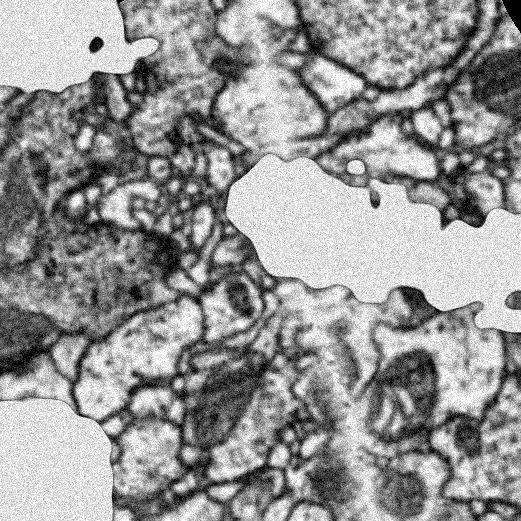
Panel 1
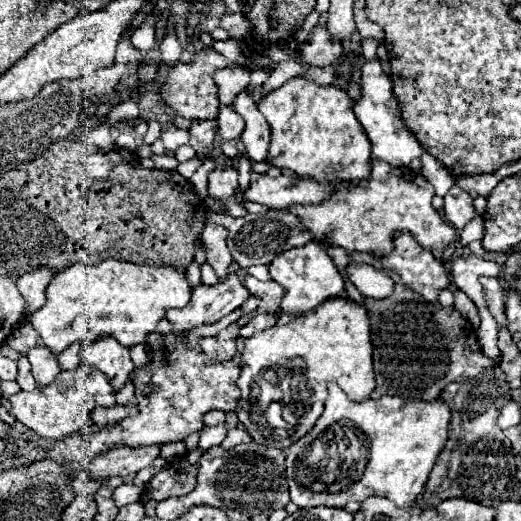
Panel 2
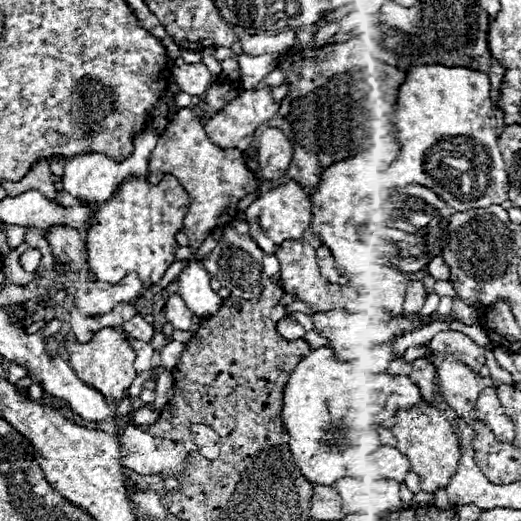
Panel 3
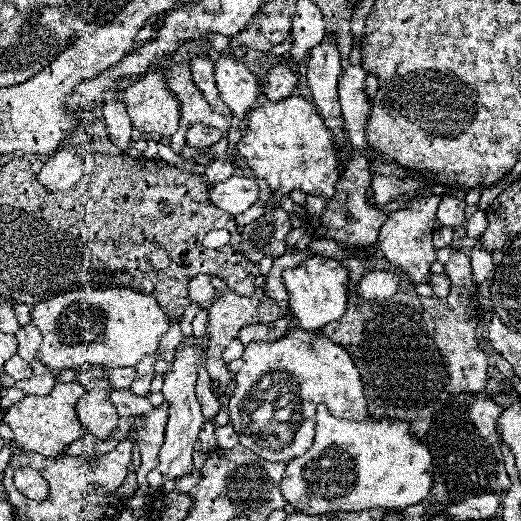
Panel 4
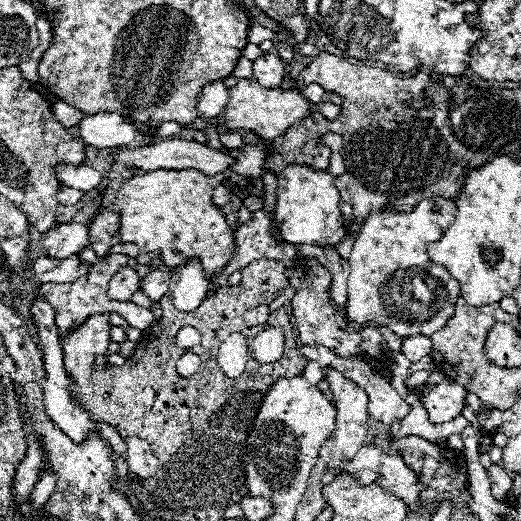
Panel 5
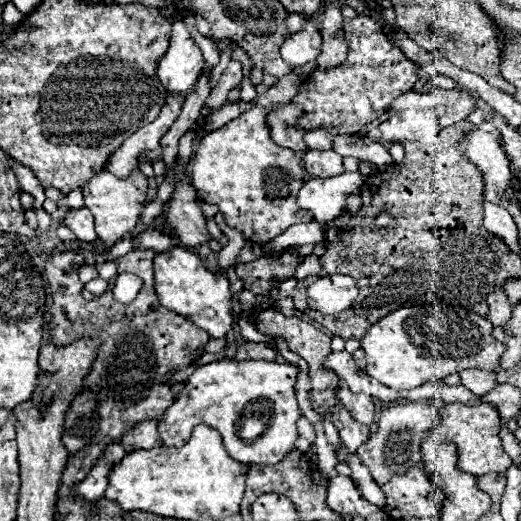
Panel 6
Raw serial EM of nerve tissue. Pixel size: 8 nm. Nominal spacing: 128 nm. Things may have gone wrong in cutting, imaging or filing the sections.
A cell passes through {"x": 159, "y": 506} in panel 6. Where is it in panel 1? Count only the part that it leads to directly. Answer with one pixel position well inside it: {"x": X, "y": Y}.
{"x": 450, "y": 365}

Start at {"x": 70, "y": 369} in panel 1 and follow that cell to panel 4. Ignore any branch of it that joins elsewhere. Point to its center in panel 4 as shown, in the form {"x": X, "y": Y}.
{"x": 4, "y": 320}

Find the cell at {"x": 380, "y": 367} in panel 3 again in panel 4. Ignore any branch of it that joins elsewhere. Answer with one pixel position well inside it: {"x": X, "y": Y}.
{"x": 120, "y": 378}

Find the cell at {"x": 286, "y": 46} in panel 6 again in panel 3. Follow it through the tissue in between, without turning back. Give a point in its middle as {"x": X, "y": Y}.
{"x": 93, "y": 298}

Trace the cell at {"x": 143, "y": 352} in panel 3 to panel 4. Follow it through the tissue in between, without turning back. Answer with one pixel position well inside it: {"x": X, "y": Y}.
{"x": 178, "y": 78}

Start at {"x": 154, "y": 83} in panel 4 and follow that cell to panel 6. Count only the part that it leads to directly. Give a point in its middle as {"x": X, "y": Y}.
{"x": 415, "y": 114}

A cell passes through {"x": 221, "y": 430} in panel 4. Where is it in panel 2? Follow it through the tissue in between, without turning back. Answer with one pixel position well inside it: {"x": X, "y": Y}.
{"x": 235, "y": 437}

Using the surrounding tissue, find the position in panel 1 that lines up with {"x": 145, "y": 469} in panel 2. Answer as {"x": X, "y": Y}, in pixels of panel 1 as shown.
{"x": 238, "y": 506}

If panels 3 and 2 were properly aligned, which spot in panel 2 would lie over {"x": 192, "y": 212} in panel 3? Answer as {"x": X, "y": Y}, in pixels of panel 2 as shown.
{"x": 321, "y": 197}

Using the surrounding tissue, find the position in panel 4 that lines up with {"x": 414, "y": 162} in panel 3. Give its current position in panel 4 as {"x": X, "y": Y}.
{"x": 339, "y": 422}

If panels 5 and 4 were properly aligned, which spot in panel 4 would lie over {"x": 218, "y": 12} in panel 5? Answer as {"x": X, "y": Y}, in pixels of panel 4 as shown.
{"x": 488, "y": 152}

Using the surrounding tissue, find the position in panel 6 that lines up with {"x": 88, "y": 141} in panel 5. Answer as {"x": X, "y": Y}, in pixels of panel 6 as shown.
{"x": 191, "y": 62}

